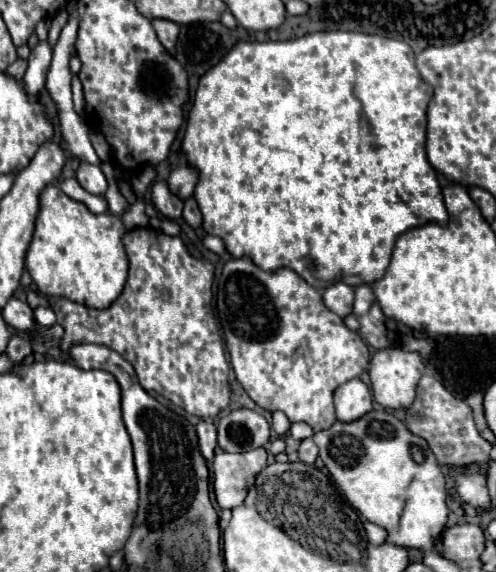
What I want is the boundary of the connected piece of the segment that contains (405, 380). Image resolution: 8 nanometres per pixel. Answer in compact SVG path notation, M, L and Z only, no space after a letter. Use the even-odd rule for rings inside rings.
M384 348L378 350L372 360L370 360L370 382L372 382L372 392L374 392L374 400L378 404L382 404L384 408L410 408L410 404L414 402L414 394L416 394L416 386L418 380L424 374L424 362L420 358L418 352L406 352L402 348Z

